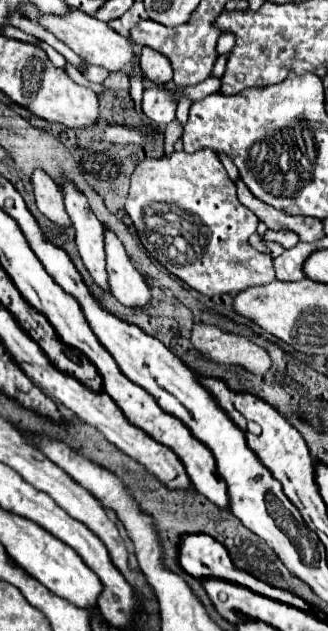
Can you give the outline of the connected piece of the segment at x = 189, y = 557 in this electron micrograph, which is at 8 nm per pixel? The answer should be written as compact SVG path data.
M183 534L181 540L179 540L179 546L177 546L177 558L179 558L179 566L181 566L187 574L191 574L193 578L209 578L209 576L211 576L211 578L223 578L223 580L227 580L227 582L235 582L235 584L239 584L239 586L245 586L245 588L249 588L249 590L255 590L257 594L263 594L263 596L267 596L267 598L273 598L273 600L291 604L291 606L295 606L295 608L299 608L299 610L311 612L311 606L305 604L305 600L299 600L297 596L291 596L289 592L283 592L283 590L279 590L279 588L271 588L269 584L263 584L261 580L255 580L255 576L251 576L251 574L247 574L247 572L235 568L235 564L233 564L231 558L229 558L227 548L223 548L221 542L217 542L215 538L211 538L211 536L207 536L207 534Z

